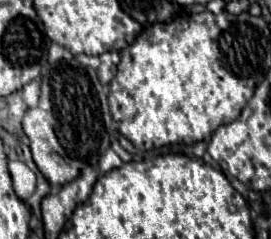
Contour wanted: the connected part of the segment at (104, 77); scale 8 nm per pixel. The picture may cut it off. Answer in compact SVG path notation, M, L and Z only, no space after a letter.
M105 52L105 54L101 54L99 58L101 58L101 66L99 66L99 70L97 70L99 80L101 80L101 84L109 84L111 78L115 76L115 68L117 68L117 58L119 58L119 54L117 54L117 52Z

